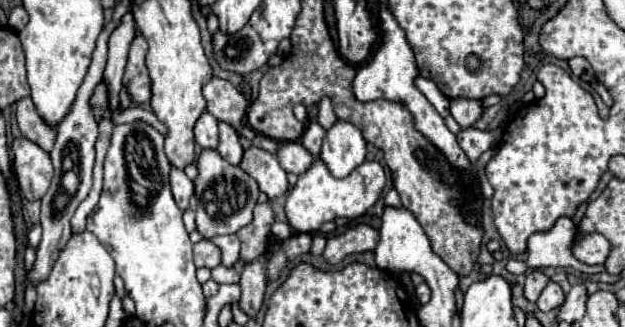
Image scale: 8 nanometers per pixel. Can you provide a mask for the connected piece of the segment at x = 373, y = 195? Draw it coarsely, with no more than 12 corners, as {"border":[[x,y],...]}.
{"border":[[321,158],[285,204],[295,232],[359,218],[385,188],[379,162],[335,178]]}

